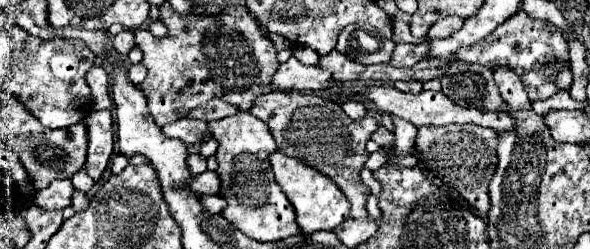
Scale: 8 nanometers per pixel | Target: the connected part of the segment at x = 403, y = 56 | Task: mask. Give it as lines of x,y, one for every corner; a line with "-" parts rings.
422,41
418,45
406,45
406,43
398,43
394,53
392,53
392,59
390,59
390,65
394,67
412,67
416,65
418,61
426,59
428,57
428,51
430,51
430,41

